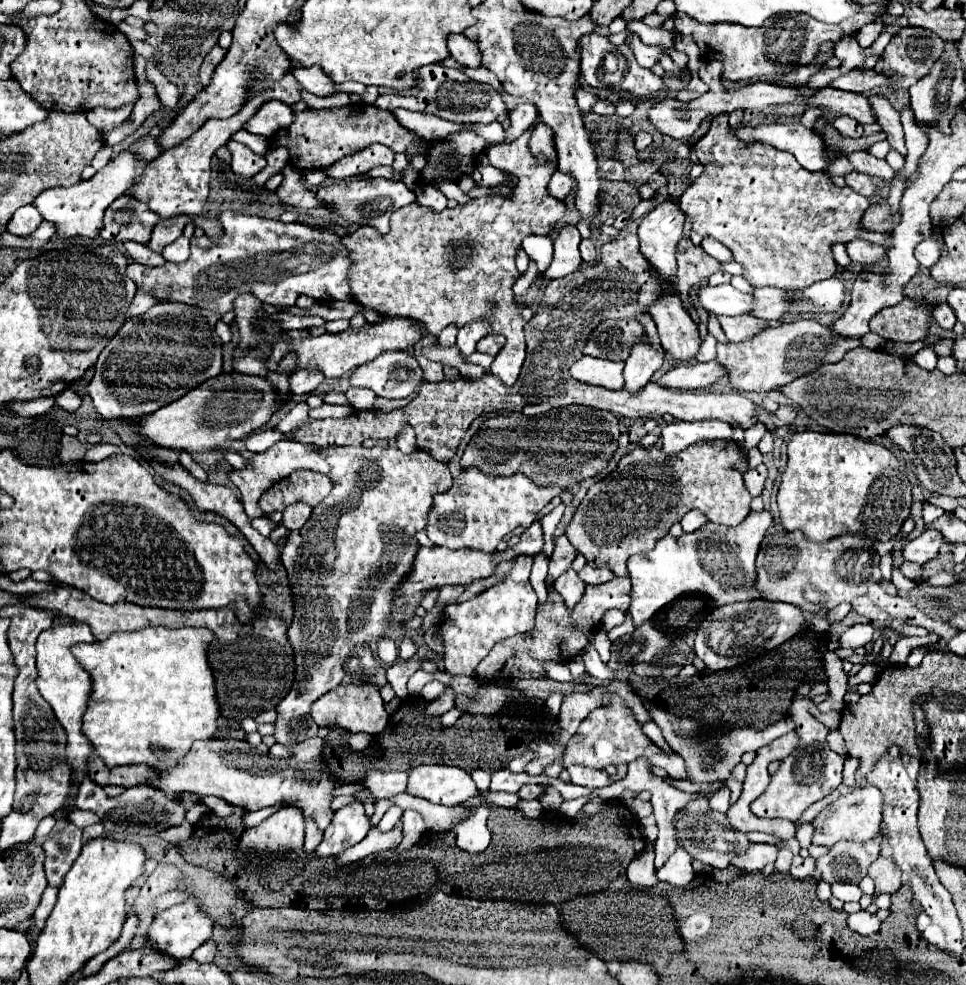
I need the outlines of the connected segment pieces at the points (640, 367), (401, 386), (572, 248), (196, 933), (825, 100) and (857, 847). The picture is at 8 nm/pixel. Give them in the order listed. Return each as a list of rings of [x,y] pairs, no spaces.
[[[645,334],[641,340],[637,340],[631,346],[631,356],[625,360],[625,390],[635,392],[641,386],[645,386],[653,372],[657,372],[663,364],[665,352],[659,348],[653,348],[649,336]]]
[[[387,352],[371,364],[357,368],[349,384],[353,388],[369,388],[383,398],[407,398],[423,380],[423,368],[409,352]]]
[[[561,222],[555,228],[555,256],[551,266],[545,272],[545,278],[563,278],[571,272],[575,272],[581,264],[581,254],[579,254],[579,230],[575,224]]]
[[[187,898],[185,902],[161,912],[155,916],[151,928],[147,930],[145,938],[149,942],[149,946],[153,950],[157,950],[159,954],[163,956],[169,956],[173,958],[175,962],[183,962],[183,960],[189,960],[191,954],[203,944],[209,940],[213,932],[213,920],[199,910],[199,902],[195,898]]]
[[[821,88],[807,102],[809,102],[807,108],[819,108],[825,114],[837,114],[837,116],[847,114],[847,116],[859,120],[861,124],[877,122],[869,100],[861,94],[839,92],[833,88]]]
[[[883,832],[865,842],[851,842],[841,840],[829,848],[829,852],[815,860],[817,868],[823,872],[823,880],[833,882],[849,882],[859,884],[865,876],[869,866],[881,852]]]

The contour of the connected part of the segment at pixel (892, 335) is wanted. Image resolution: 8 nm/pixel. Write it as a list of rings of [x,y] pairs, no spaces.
[[[905,298],[899,306],[887,308],[871,318],[871,332],[883,340],[893,342],[917,342],[923,340],[929,326],[929,304],[923,300]]]

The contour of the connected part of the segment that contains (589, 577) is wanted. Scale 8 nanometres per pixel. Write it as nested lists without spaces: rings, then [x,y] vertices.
[[[589,564],[583,570],[579,570],[577,574],[585,584],[605,584],[615,578],[615,574],[607,572],[607,568],[591,568]]]

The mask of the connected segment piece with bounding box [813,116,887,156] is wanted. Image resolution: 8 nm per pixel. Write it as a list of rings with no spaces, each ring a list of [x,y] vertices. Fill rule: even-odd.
[[[821,116],[821,120],[817,120],[813,128],[822,135],[825,145],[832,149],[833,153],[840,153],[844,156],[849,156],[855,151],[868,150],[874,143],[887,138],[884,131],[870,136],[862,136],[859,139],[841,136],[841,132],[831,124],[831,120],[827,116]]]

